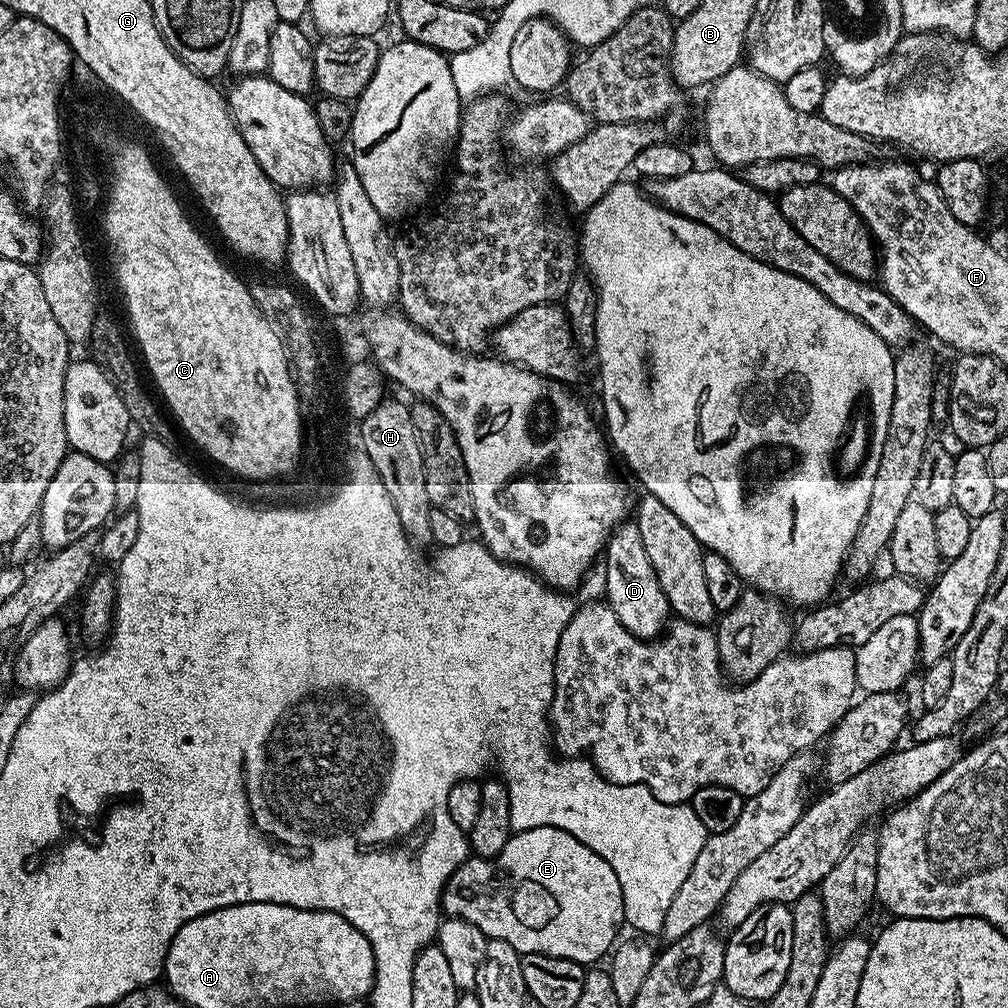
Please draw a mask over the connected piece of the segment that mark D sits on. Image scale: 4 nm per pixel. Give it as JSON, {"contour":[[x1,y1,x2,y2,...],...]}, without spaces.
{"contour":[[621,522,612,529,602,553,602,567,603,591,608,592,606,603,614,610,618,622,640,640,657,639,669,623,670,609,662,586,658,586,658,574,654,574,654,566,650,566,650,558,646,558,646,546,642,546,642,534,636,523]]}

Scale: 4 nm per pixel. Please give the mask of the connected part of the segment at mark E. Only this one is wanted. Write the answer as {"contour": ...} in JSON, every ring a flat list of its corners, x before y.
{"contour":[[538,826,515,833,496,856,471,859,465,864,457,863,452,877,444,884,445,917,470,922,489,940,505,940,521,954,537,952,592,966,595,960,604,960,613,951,616,935,626,924,622,886,618,886,618,874,614,874,610,862,574,838,574,834,554,826]]}

